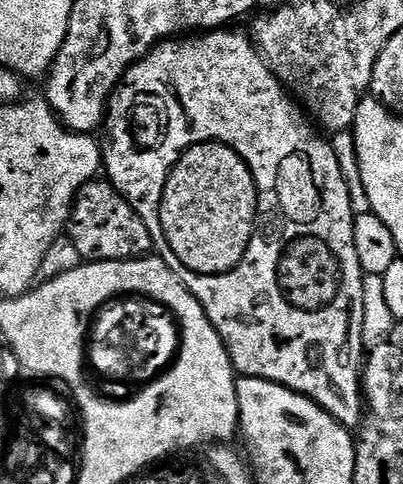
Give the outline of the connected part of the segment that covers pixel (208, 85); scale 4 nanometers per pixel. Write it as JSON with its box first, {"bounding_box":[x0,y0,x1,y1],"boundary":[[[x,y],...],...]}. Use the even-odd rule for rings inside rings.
{"bounding_box":[102,27,366,431],"boundary":[[[236,27],[213,29],[201,32],[199,35],[184,35],[179,39],[162,41],[153,47],[142,60],[134,63],[124,72],[120,86],[113,91],[112,97],[108,100],[108,116],[106,118],[108,138],[103,138],[102,141],[102,169],[107,180],[111,181],[116,186],[116,190],[130,202],[134,211],[138,211],[142,223],[146,223],[146,231],[150,231],[155,252],[170,267],[170,271],[174,271],[174,275],[178,275],[178,279],[192,292],[194,299],[198,299],[198,303],[204,308],[204,313],[210,319],[210,323],[224,340],[224,346],[228,349],[232,360],[232,367],[237,374],[246,377],[261,377],[263,381],[275,381],[276,384],[285,385],[287,389],[292,389],[296,393],[303,393],[305,397],[309,397],[317,405],[322,406],[339,425],[352,431],[363,422],[366,416],[362,392],[362,370],[366,358],[364,332],[362,331],[362,315],[364,314],[362,295],[364,294],[366,274],[358,263],[358,251],[354,247],[356,217],[354,212],[352,213],[352,193],[348,190],[344,169],[340,166],[335,151],[316,134],[315,127],[317,128],[306,116],[305,110],[293,100],[288,90],[280,84],[273,66],[260,56],[256,42],[249,34],[247,37],[246,34],[239,33]],[[204,142],[220,142],[224,145],[231,145],[232,149],[245,160],[246,166],[249,167],[257,191],[256,229],[250,239],[249,249],[242,261],[229,273],[224,274],[199,274],[198,271],[189,268],[189,265],[183,264],[178,255],[175,254],[176,249],[170,247],[169,240],[166,239],[166,231],[163,228],[163,220],[159,219],[159,205],[162,203],[167,177],[172,168],[178,163],[185,149]]]}

